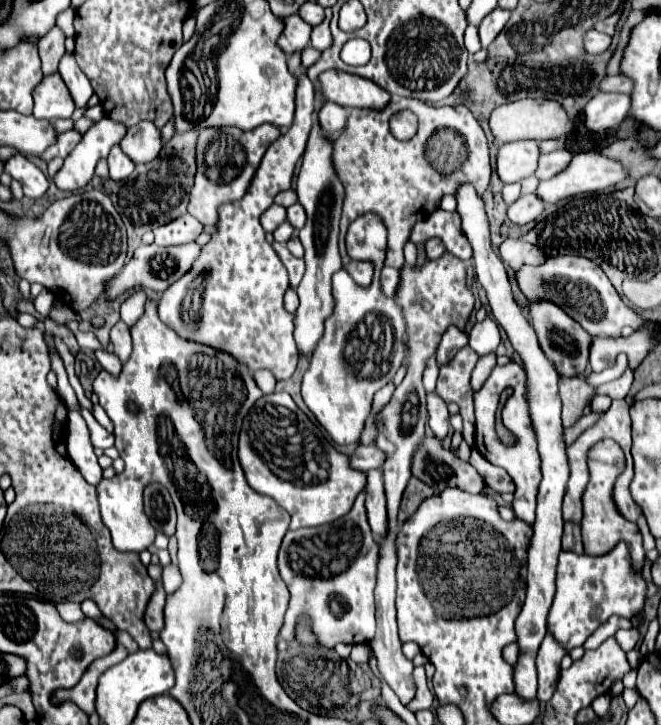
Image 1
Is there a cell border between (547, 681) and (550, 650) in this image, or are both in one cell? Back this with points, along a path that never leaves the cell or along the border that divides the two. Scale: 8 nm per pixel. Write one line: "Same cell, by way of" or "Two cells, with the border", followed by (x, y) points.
Same cell, by way of (549, 666)

